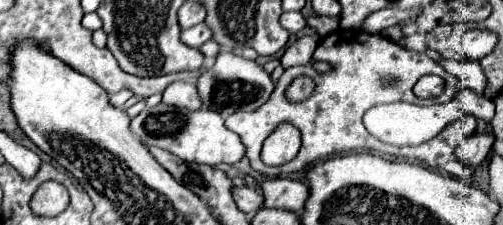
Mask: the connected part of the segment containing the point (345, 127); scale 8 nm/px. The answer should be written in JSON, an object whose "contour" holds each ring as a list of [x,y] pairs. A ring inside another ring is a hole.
{"contour":[[[335,30],[331,32],[329,36],[325,36],[317,50],[315,50],[315,56],[313,56],[315,62],[327,62],[331,64],[331,70],[327,74],[319,74],[313,64],[305,64],[305,66],[293,66],[293,68],[287,68],[283,72],[283,76],[279,78],[277,82],[277,88],[273,90],[271,98],[259,106],[257,110],[253,112],[247,112],[247,110],[237,110],[233,112],[231,116],[225,118],[225,126],[229,130],[233,130],[243,146],[245,146],[245,156],[249,158],[251,162],[251,168],[261,172],[261,174],[269,174],[269,176],[281,176],[281,174],[289,174],[289,172],[297,172],[301,168],[305,168],[307,164],[315,162],[315,160],[321,160],[321,158],[327,158],[329,154],[335,154],[335,152],[349,152],[353,148],[363,148],[363,150],[373,150],[373,152],[381,152],[381,154],[393,154],[393,156],[399,156],[399,158],[405,158],[405,160],[417,160],[417,162],[423,162],[431,168],[439,168],[443,166],[445,158],[453,154],[457,144],[471,136],[475,126],[477,126],[477,120],[473,116],[461,116],[453,122],[449,122],[445,126],[445,130],[431,138],[429,142],[423,142],[419,146],[405,146],[405,148],[393,148],[393,146],[387,146],[383,142],[379,142],[377,138],[373,138],[365,126],[363,126],[363,114],[377,106],[377,104],[387,104],[389,100],[405,100],[405,102],[417,102],[417,104],[431,104],[431,102],[445,102],[447,98],[447,90],[443,90],[441,96],[437,96],[437,100],[421,100],[413,94],[413,86],[415,82],[425,76],[425,74],[439,74],[443,80],[445,80],[445,86],[447,88],[457,88],[457,78],[451,76],[449,72],[445,72],[437,62],[433,62],[427,54],[419,54],[419,52],[411,52],[411,50],[405,50],[401,48],[399,44],[391,42],[389,38],[385,36],[371,36],[367,32],[359,32],[359,30],[353,30],[353,32],[345,32],[345,30]],[[299,74],[307,74],[311,76],[313,80],[317,80],[317,88],[313,92],[313,96],[305,102],[299,102],[299,104],[291,104],[287,102],[285,98],[285,90],[289,86],[289,82],[299,76]],[[281,122],[291,122],[299,128],[301,132],[301,150],[299,154],[281,164],[281,166],[267,166],[261,162],[259,158],[259,152],[261,152],[261,146],[263,146],[263,140],[273,132],[273,128]]]}

